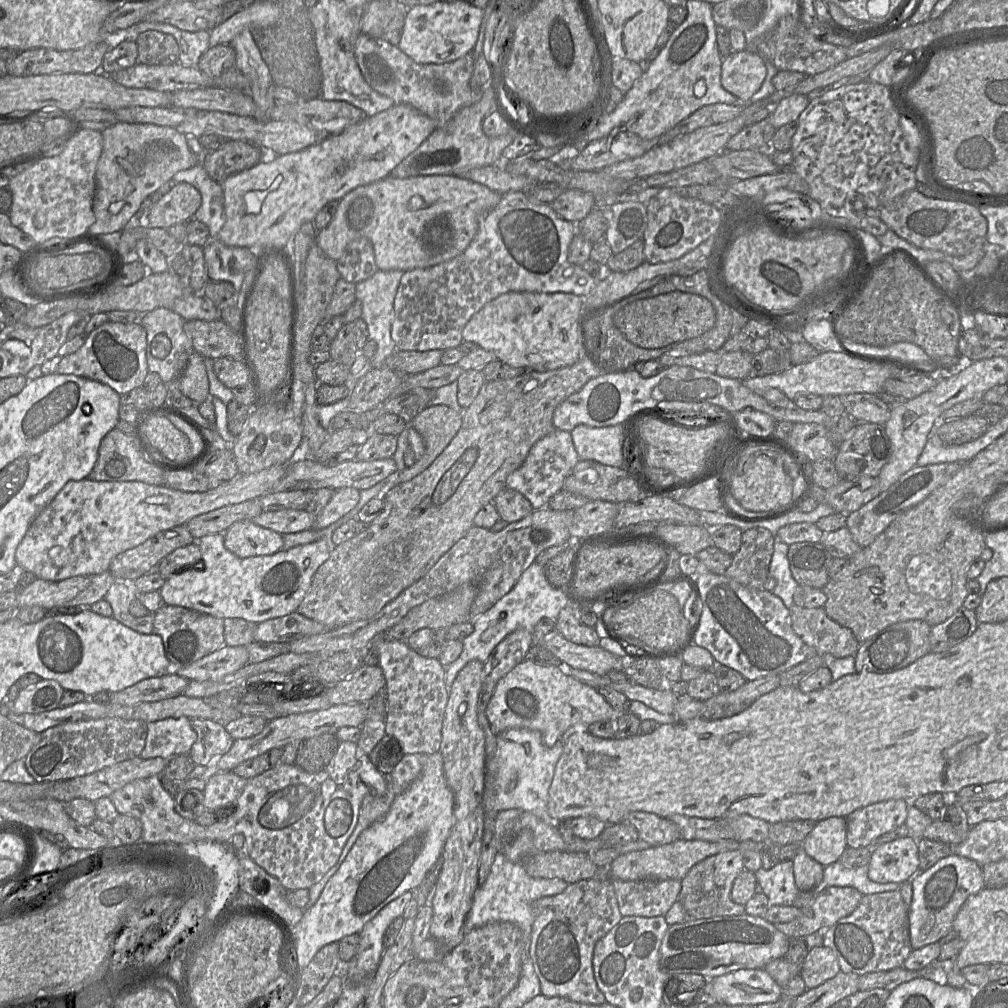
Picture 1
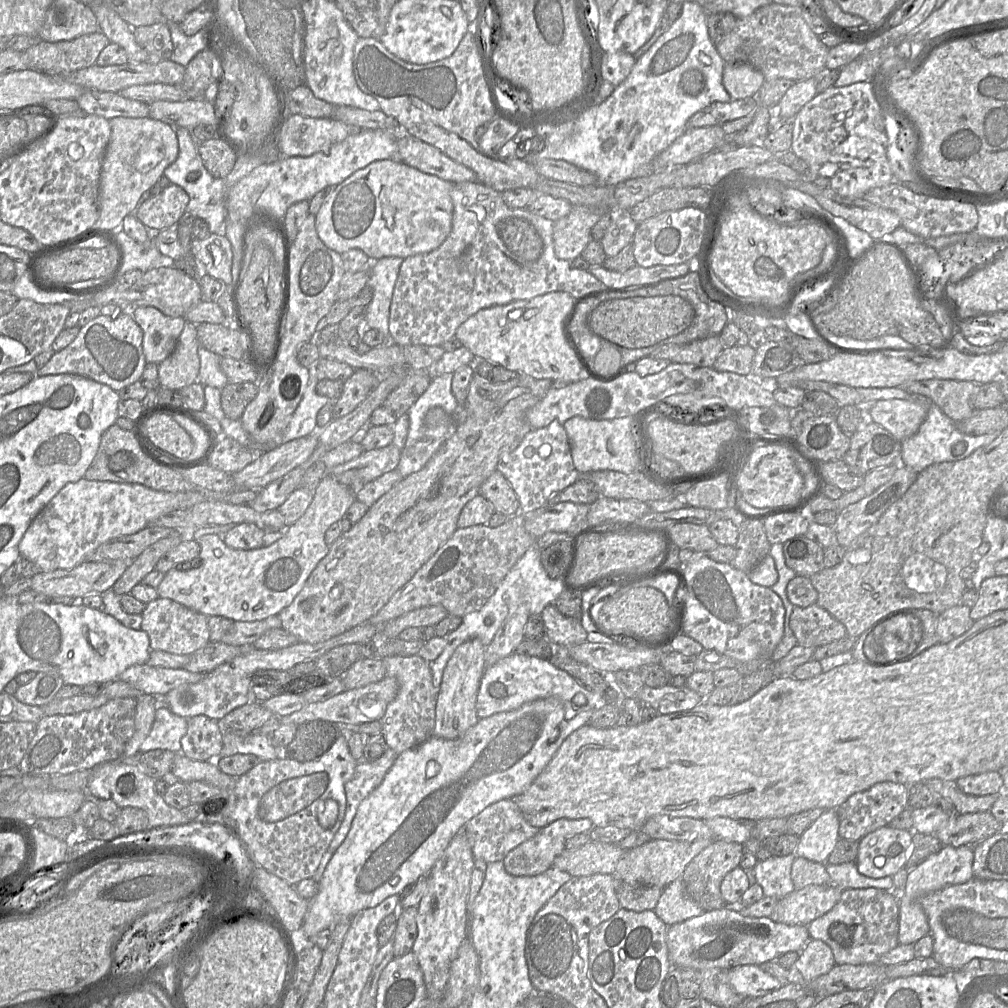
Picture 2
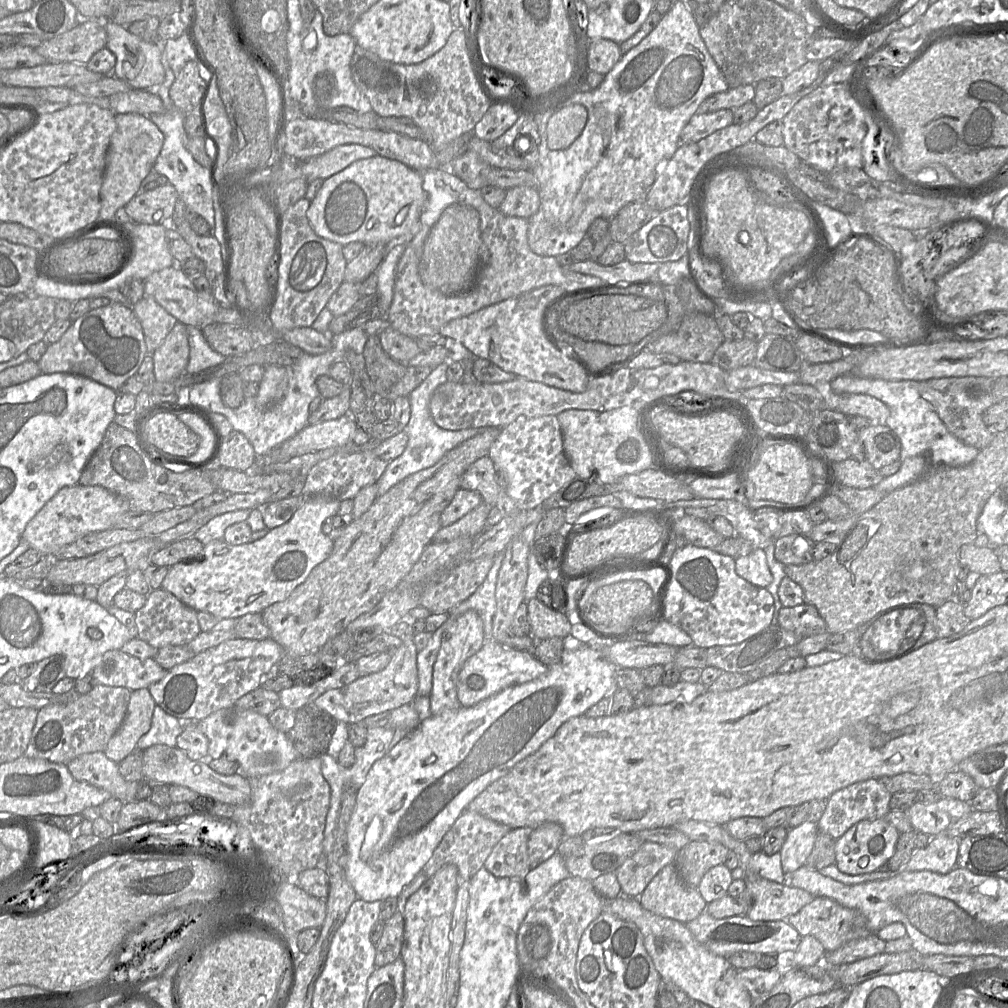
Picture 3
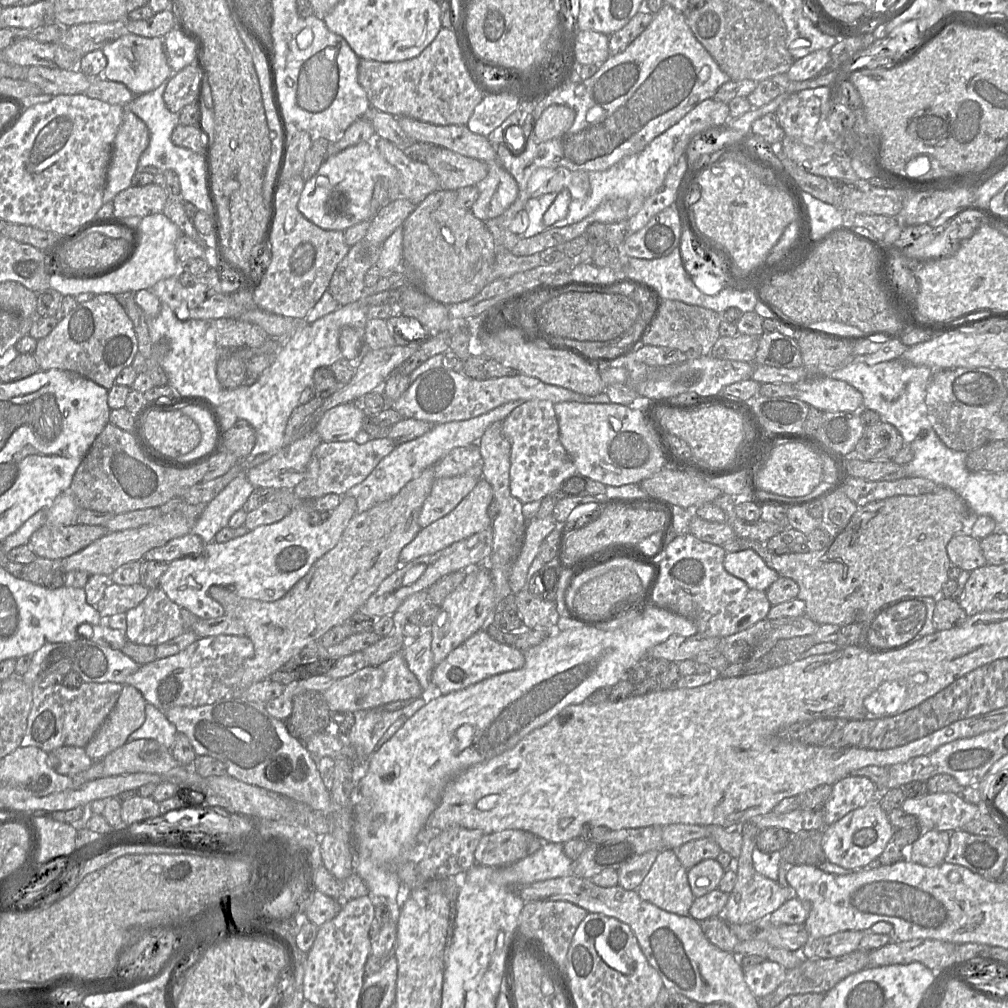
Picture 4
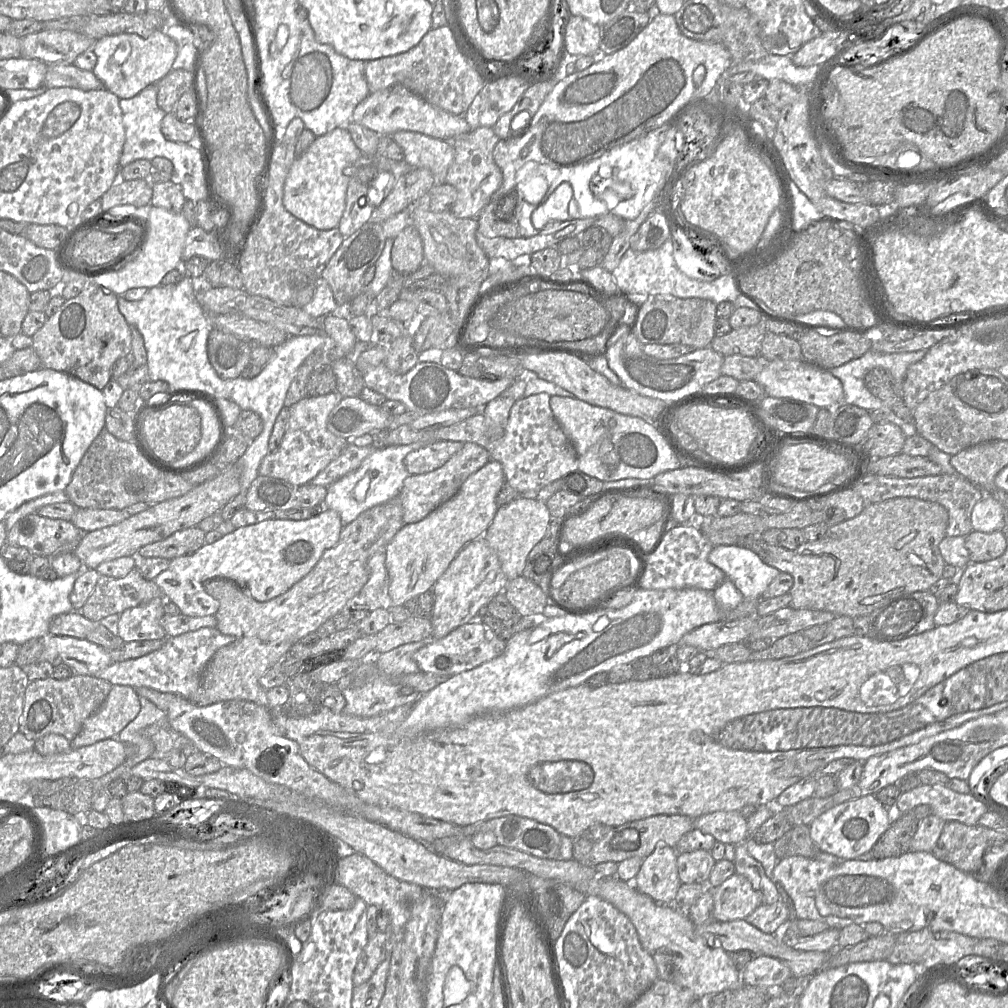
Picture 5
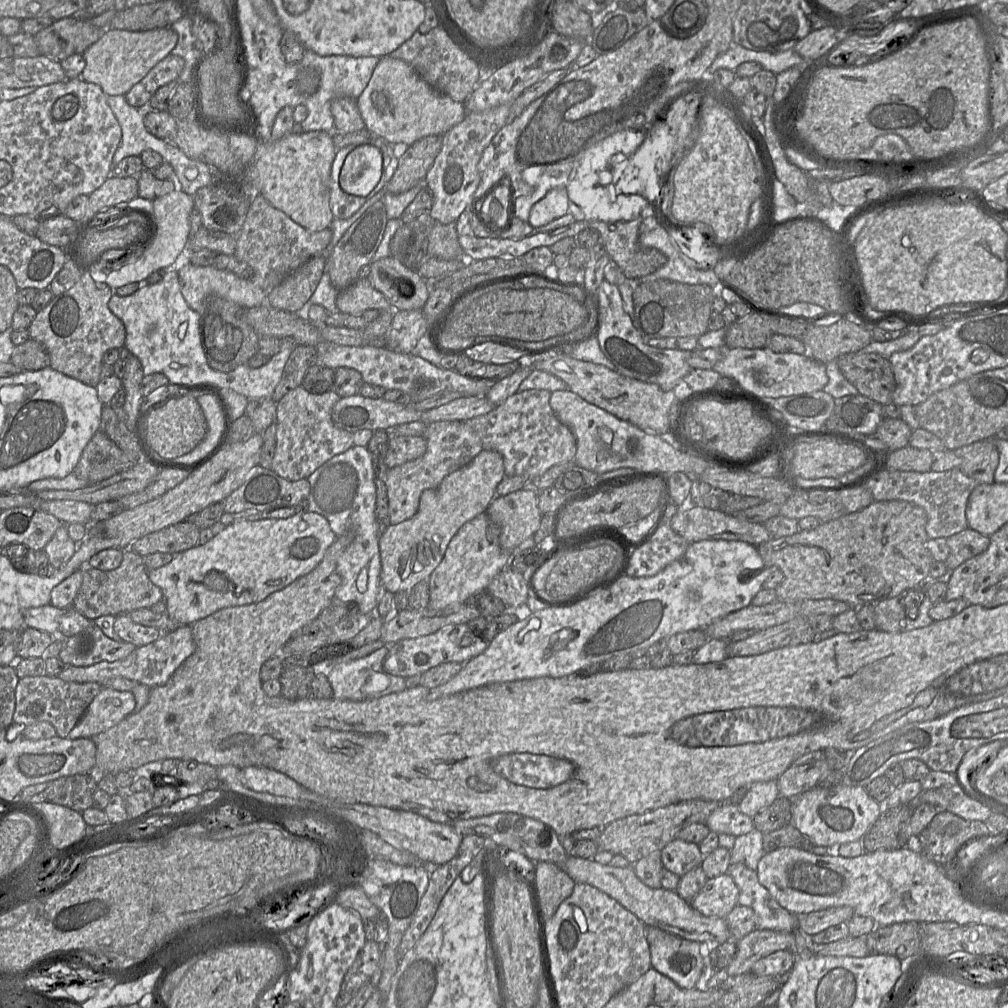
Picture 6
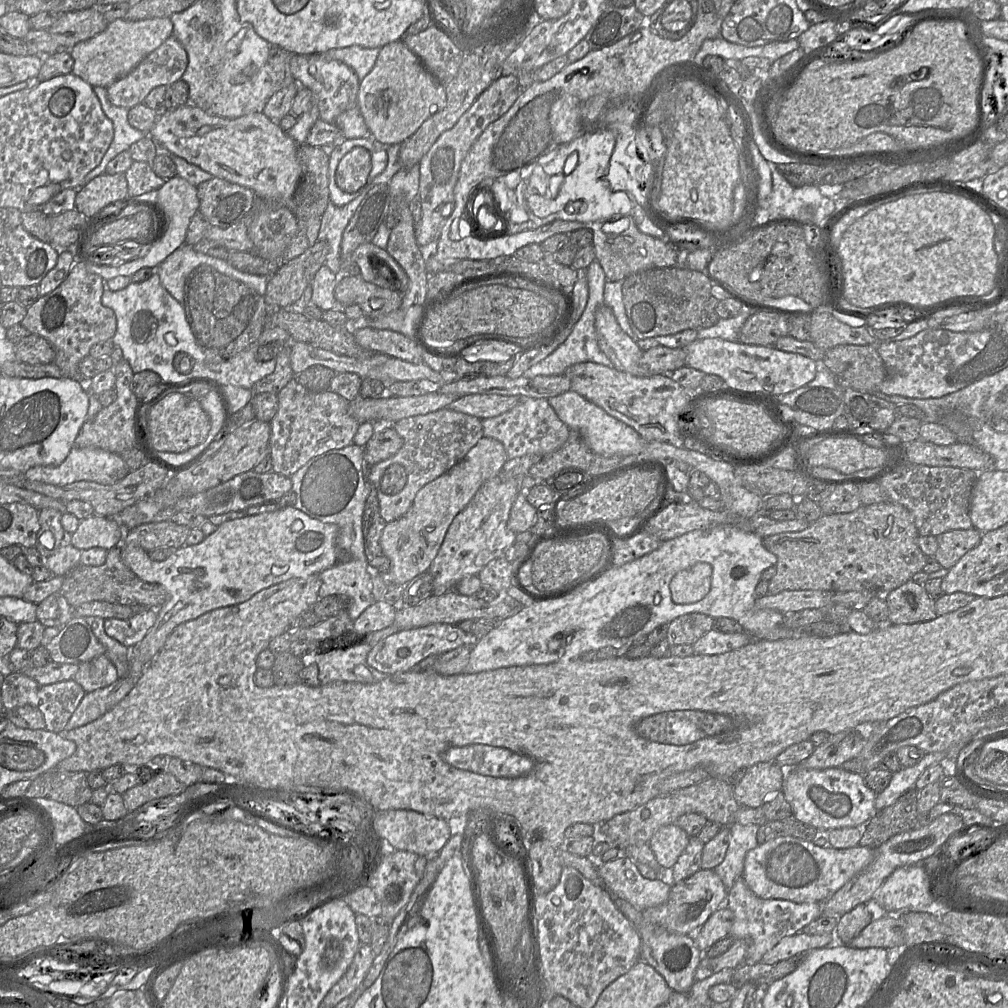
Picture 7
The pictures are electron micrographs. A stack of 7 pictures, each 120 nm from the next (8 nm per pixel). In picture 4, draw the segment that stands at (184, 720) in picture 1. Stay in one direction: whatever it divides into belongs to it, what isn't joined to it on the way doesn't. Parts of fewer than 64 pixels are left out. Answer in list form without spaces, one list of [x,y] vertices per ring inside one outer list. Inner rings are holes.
[[[149,702],[146,703],[145,713],[144,723],[130,734],[128,741],[153,739],[170,749],[178,734],[176,727],[167,719],[162,710]]]

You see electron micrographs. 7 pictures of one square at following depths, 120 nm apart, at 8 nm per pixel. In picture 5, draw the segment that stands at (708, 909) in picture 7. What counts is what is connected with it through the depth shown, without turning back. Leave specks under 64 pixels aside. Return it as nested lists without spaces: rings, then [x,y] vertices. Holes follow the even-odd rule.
[[[736,873],[712,888],[712,896],[713,918],[721,922],[746,920],[763,904],[761,894],[753,888],[751,882]]]

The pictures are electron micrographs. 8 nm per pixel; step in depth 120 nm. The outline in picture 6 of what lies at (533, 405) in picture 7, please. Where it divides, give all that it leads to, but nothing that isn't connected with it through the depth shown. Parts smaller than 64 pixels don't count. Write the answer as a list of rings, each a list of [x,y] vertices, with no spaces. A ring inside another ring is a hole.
[[[526,390],[516,392],[491,412],[465,421],[480,437],[482,448],[501,454],[505,476],[523,476],[533,479],[542,475],[552,466],[563,462],[574,462],[576,440],[568,427],[558,421],[554,415],[547,390]]]

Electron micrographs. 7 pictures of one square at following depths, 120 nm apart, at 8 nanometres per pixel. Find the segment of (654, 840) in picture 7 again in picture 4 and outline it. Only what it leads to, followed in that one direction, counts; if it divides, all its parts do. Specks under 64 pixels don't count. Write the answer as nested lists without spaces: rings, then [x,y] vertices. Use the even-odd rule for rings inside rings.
[[[705,859],[688,869],[687,877],[695,898],[718,889],[724,873],[725,868],[716,859]]]

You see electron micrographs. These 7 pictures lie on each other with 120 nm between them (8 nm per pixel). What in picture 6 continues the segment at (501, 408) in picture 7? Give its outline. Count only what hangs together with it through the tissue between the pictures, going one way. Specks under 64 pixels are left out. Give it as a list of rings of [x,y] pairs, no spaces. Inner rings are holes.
[[[464,396],[447,404],[424,411],[419,421],[430,424],[438,421],[467,421],[491,412],[495,406],[486,397]]]

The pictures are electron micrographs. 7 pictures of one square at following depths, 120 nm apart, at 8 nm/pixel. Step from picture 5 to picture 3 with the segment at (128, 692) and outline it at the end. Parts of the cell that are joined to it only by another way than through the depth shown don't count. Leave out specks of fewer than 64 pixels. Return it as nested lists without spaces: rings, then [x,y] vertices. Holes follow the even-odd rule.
[[[148,688],[131,692],[124,721],[104,750],[110,760],[119,763],[136,750],[138,740],[151,727],[155,707],[156,702]]]

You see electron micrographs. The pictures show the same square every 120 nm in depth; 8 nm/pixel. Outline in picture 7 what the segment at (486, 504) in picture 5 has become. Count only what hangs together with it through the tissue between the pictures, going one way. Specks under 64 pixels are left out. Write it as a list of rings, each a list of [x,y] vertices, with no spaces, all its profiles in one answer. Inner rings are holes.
[[[483,436],[459,463],[423,486],[402,517],[386,523],[380,545],[391,562],[389,581],[402,585],[429,571],[455,516],[469,504],[486,481],[499,475],[507,459],[501,442]]]

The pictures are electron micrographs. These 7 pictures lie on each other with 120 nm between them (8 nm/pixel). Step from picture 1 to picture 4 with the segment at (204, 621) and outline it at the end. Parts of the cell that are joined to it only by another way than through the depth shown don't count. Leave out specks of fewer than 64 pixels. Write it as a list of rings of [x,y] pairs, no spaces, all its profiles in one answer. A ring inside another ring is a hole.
[[[161,588],[151,589],[138,606],[126,612],[127,640],[156,647],[181,635],[186,630],[180,609]]]

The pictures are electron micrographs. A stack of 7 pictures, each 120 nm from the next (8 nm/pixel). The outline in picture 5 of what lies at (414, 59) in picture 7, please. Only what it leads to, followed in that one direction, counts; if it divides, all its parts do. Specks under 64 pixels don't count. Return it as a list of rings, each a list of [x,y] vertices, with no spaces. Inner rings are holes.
[[[402,86],[370,93],[356,106],[351,121],[380,135],[393,135],[397,131],[413,131],[444,141],[450,141],[455,136],[472,130],[464,116],[455,115],[433,106]]]

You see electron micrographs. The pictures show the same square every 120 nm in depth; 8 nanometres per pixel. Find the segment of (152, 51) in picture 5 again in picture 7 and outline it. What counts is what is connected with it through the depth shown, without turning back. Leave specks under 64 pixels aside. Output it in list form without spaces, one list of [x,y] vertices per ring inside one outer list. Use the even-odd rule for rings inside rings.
[[[169,17],[143,20],[116,19],[99,34],[81,41],[69,52],[74,60],[72,73],[93,87],[107,88],[129,74],[147,55],[157,49],[173,33]]]

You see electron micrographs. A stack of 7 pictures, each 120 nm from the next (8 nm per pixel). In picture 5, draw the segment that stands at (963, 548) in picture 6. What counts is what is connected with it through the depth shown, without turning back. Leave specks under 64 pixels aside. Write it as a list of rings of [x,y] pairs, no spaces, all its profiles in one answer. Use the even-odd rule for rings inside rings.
[[[1001,530],[992,533],[972,531],[965,537],[970,562],[985,562],[1000,557],[1007,541]]]

